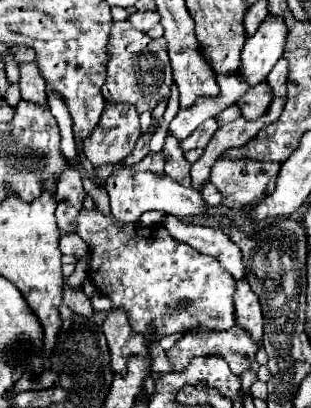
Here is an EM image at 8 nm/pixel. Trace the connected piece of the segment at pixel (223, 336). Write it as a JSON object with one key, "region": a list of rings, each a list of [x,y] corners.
{"region":[[[233,327],[229,331],[191,331],[191,333],[185,333],[169,351],[167,351],[167,357],[171,361],[171,367],[173,371],[183,371],[193,357],[207,357],[207,355],[217,355],[217,357],[223,357],[229,365],[229,369],[237,375],[241,375],[243,371],[251,369],[251,363],[255,361],[255,353],[257,353],[257,345],[251,341],[249,333],[241,327]]]}

